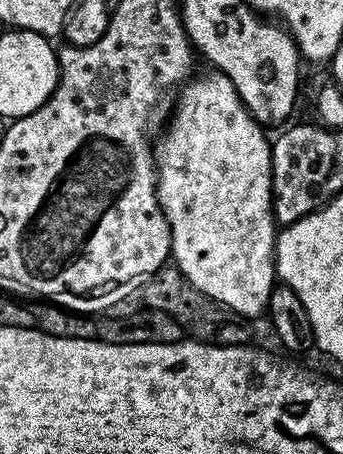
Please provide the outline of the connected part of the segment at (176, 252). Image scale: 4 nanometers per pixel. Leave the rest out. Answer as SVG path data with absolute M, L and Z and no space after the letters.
M208 71L202 77L194 76L180 86L177 97L177 110L169 121L169 130L161 137L161 142L155 145L155 164L157 167L157 203L169 224L171 235L171 261L181 274L203 295L215 299L220 305L226 305L240 317L254 319L269 308L269 296L275 284L275 218L273 216L273 151L270 138L265 138L266 130L247 111L241 102L239 91L227 79L227 75L216 71Z

